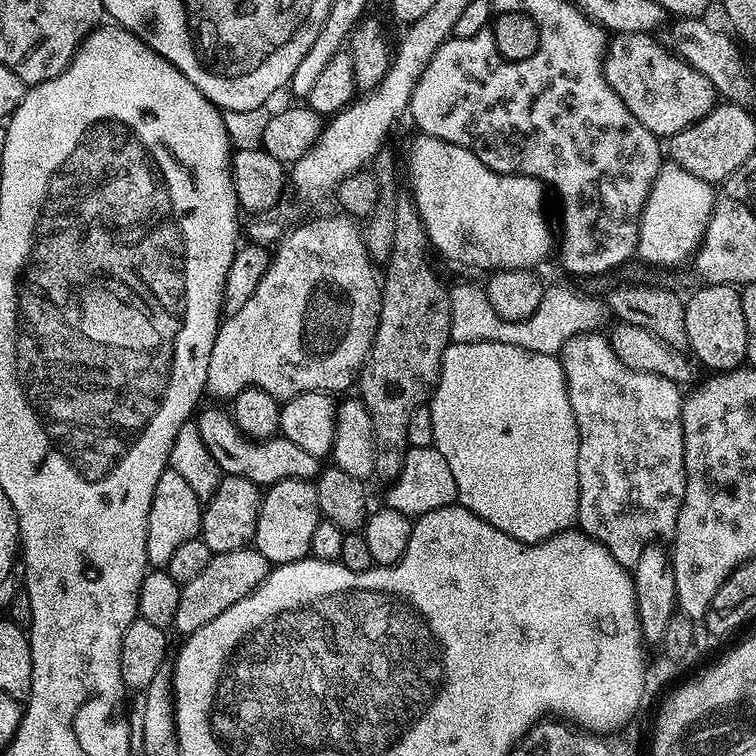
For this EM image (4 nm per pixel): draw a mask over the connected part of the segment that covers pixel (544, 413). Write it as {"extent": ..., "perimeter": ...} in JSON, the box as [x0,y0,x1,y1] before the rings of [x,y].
{"extent":[430,341,580,544],"perimeter":[[[488,341],[481,344],[449,343],[444,351],[444,361],[440,367],[440,380],[430,401],[432,421],[434,422],[435,448],[446,458],[450,470],[454,474],[456,498],[478,518],[490,522],[502,534],[510,534],[510,538],[521,540],[524,544],[539,544],[560,532],[569,531],[577,523],[578,514],[578,446],[580,435],[574,418],[574,410],[570,406],[568,382],[564,377],[564,367],[555,355],[535,353],[532,350],[519,348],[516,345],[504,345],[502,342]]]}

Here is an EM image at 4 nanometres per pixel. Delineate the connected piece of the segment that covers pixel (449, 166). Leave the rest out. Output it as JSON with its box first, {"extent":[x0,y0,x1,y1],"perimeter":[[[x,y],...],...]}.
{"extent":[412,135,554,268],"perimeter":[[[417,135],[412,144],[412,192],[416,209],[428,231],[433,249],[436,248],[448,260],[456,264],[469,264],[472,268],[527,268],[544,260],[554,248],[554,232],[548,229],[544,217],[545,185],[533,176],[503,176],[490,170],[482,158],[462,146],[454,146],[433,136]]]}

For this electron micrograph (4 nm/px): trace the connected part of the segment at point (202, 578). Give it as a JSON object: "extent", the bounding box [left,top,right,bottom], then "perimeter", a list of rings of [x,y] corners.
{"extent":[172,546,270,638],"perimeter":[[[255,546],[215,553],[210,562],[206,562],[206,570],[198,574],[191,582],[186,582],[180,589],[178,612],[174,614],[172,628],[181,632],[181,637],[187,638],[192,633],[202,630],[206,622],[214,622],[222,610],[230,610],[234,602],[249,596],[260,585],[270,571],[266,557]]]}

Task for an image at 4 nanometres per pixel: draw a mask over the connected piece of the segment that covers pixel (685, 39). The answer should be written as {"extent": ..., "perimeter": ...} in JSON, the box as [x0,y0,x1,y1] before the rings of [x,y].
{"extent":[666,16,752,105],"perimeter":[[[695,16],[673,19],[671,21],[673,24],[667,25],[667,28],[669,27],[668,40],[666,39],[667,47],[681,60],[686,61],[691,68],[701,72],[725,101],[747,105],[748,99],[752,96],[752,86],[748,82],[748,74],[740,62],[740,54],[732,45],[733,37],[727,31],[725,31],[726,33],[715,32],[706,21],[707,19]]]}

